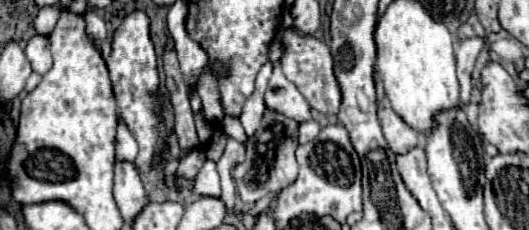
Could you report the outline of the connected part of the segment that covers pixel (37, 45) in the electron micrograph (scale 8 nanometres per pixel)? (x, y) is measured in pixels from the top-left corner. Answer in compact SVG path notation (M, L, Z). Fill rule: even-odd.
M34 35L34 37L28 41L26 57L30 59L32 71L44 75L44 73L52 67L52 53L50 53L50 45L48 45L48 37Z

